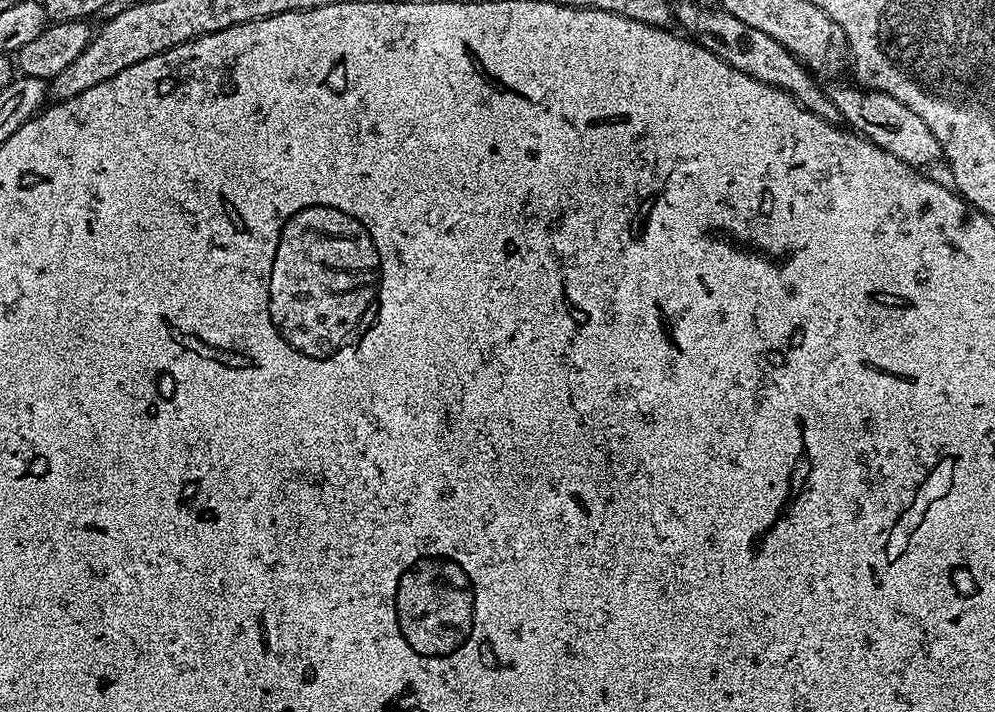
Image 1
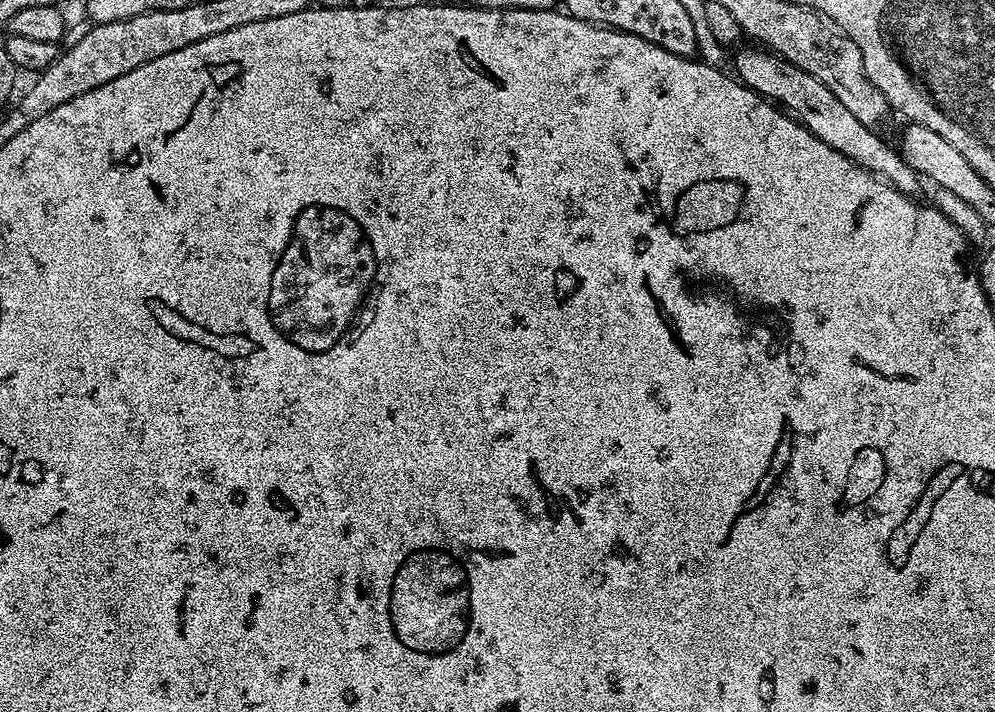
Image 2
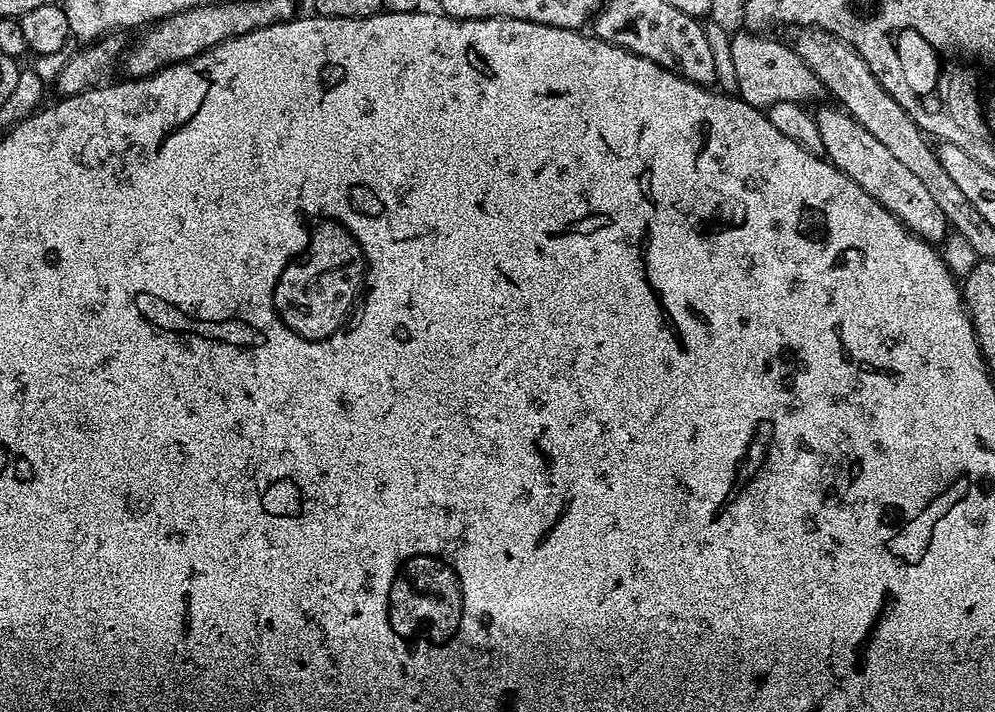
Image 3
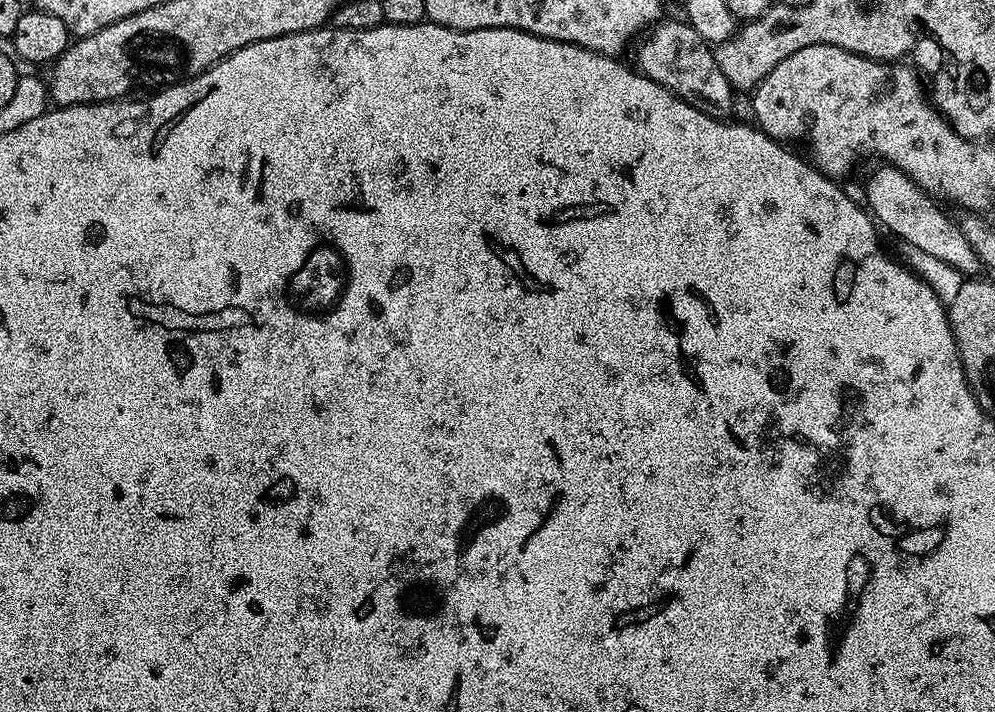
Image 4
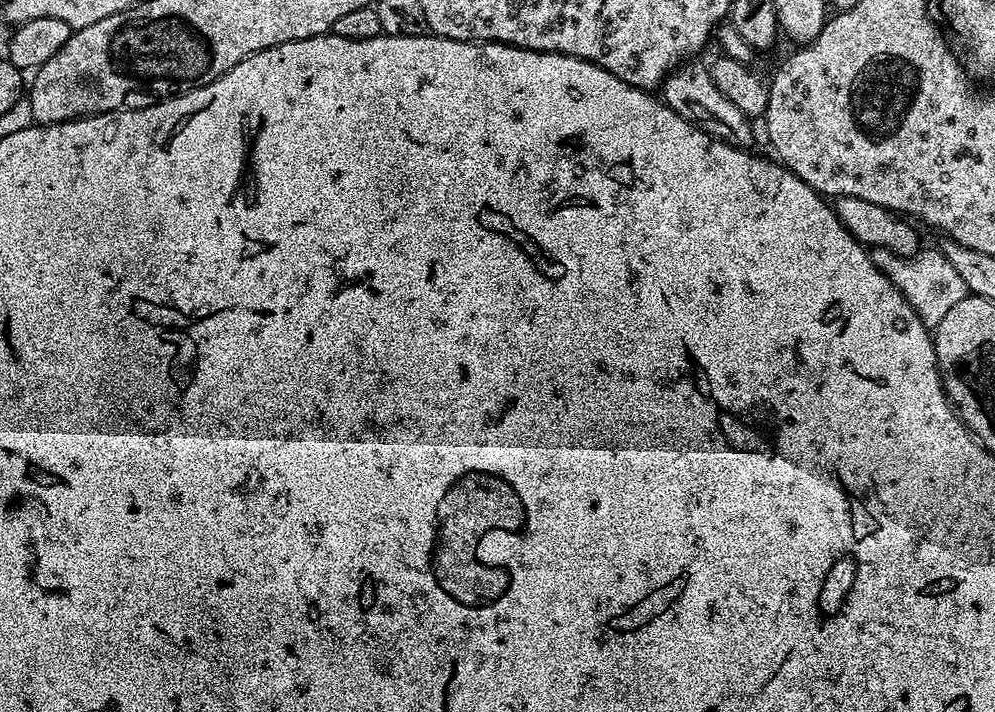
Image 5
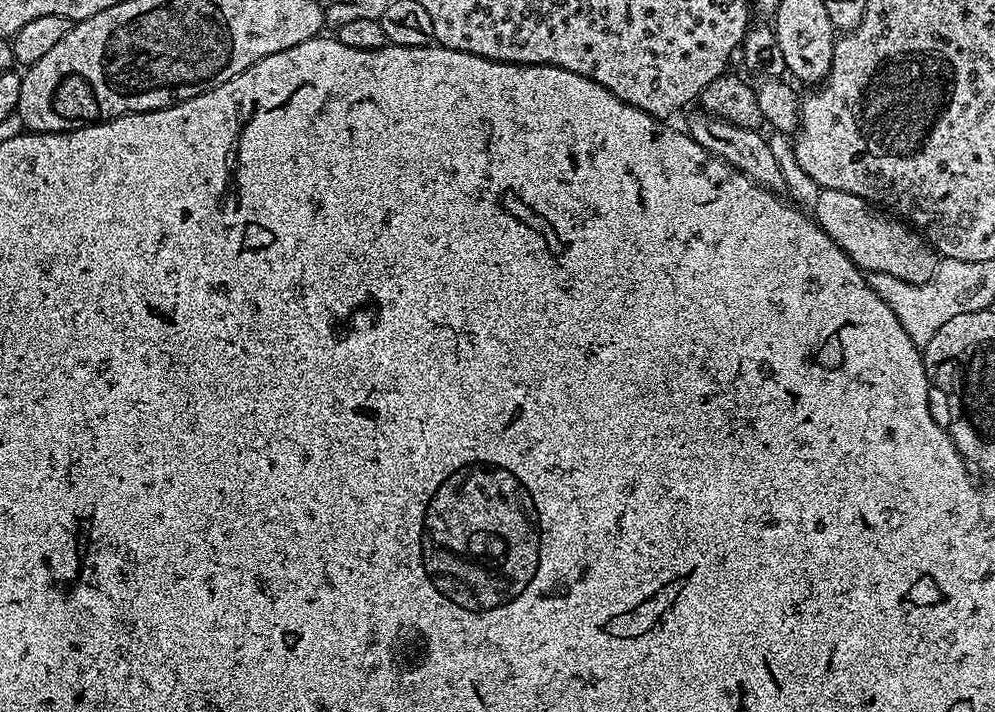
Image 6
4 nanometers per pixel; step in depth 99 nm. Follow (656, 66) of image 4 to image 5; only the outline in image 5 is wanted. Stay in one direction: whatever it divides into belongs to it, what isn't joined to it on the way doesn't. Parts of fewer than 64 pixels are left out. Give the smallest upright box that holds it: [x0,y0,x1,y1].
[662,62,754,148]

